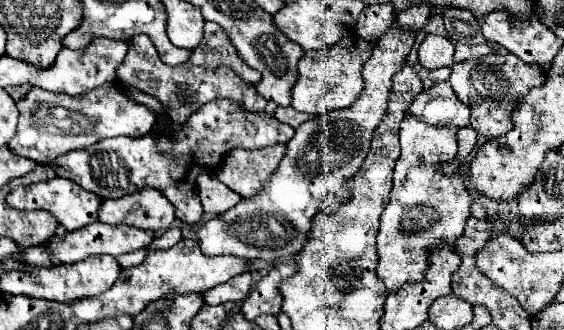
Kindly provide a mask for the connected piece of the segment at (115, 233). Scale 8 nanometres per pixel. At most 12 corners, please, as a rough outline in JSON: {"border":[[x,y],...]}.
{"border":[[103,222],[55,234],[63,264],[147,248],[155,232]]}

